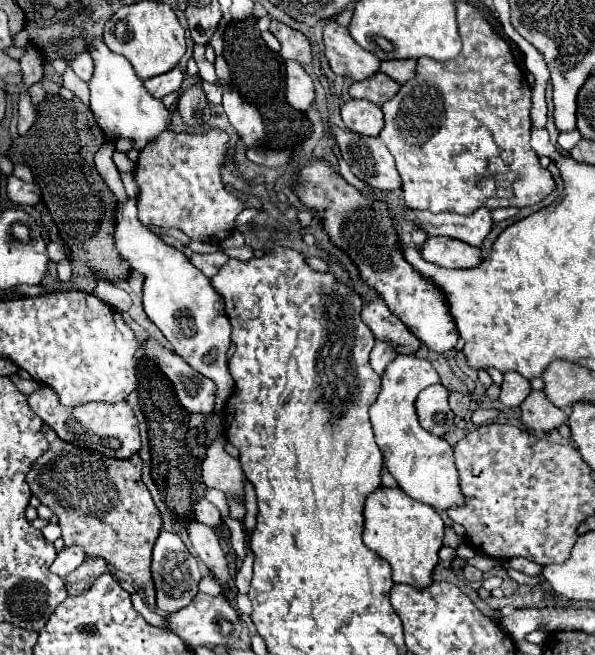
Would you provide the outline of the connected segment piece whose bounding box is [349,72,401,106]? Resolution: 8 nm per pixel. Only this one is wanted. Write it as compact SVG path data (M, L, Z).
M377 72L371 78L355 82L351 86L349 94L351 94L351 98L367 98L367 100L375 102L377 106L381 106L387 100L391 100L391 96L395 96L395 92L399 92L399 88L401 88L401 84L397 84L383 72Z

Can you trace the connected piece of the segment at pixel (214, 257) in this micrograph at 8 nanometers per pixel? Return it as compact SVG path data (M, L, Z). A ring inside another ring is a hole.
M213 252L213 254L191 254L191 264L199 268L205 276L217 274L217 270L227 262L227 256L223 252Z

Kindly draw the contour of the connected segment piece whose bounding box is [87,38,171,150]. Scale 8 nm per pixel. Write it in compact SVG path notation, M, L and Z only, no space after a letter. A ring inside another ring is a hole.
M93 38L87 44L87 52L91 54L93 62L95 62L95 70L93 70L93 78L89 82L89 90L91 90L91 110L95 114L97 124L101 126L101 130L117 140L117 138L131 138L135 142L135 150L141 150L143 146L147 146L155 136L159 136L169 128L169 110L163 106L161 100L153 98L145 86L143 80L137 78L133 66L129 64L127 58L111 52L103 40Z

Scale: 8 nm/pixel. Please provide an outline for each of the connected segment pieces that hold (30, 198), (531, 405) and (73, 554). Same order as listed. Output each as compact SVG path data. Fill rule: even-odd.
M15 176L7 178L7 198L19 206L33 206L41 200L41 190L35 182L27 184Z
M531 390L527 400L523 400L521 408L521 420L527 430L541 430L551 432L559 424L567 422L567 416L561 408L551 404L541 390Z
M79 546L63 548L63 550L57 554L57 558L55 558L55 562L51 564L49 570L51 570L53 574L65 578L65 576L71 574L75 568L79 568L83 560L85 560L85 552L83 552L83 548L79 548Z

